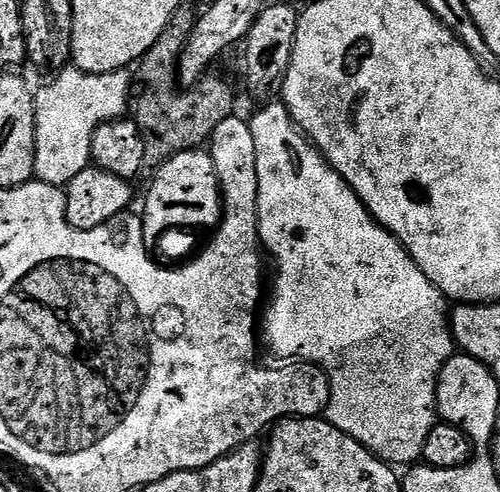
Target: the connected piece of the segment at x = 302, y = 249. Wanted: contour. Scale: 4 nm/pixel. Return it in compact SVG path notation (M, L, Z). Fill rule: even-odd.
M271 100L266 103L255 115L250 115L249 118L251 124L251 137L253 138L253 148L255 149L256 156L256 170L257 170L257 204L259 205L259 241L262 249L269 255L269 262L275 265L275 279L270 279L269 282L269 297L265 302L265 309L261 314L261 330L267 333L267 342L271 345L271 350L275 354L280 354L280 359L283 360L302 360L305 362L314 362L316 366L322 366L327 372L327 379L331 381L331 395L329 396L329 404L325 411L326 421L330 422L332 426L335 426L341 432L345 432L349 436L353 436L353 440L357 440L362 446L366 446L372 454L379 455L384 462L390 464L392 467L400 468L399 466L407 466L410 462L419 462L423 457L423 445L425 440L429 436L429 432L434 428L437 421L437 383L439 375L443 372L443 366L447 362L448 358L452 357L456 353L457 347L455 344L455 338L451 335L451 324L449 321L449 302L444 298L443 293L437 289L435 285L429 280L429 276L425 276L425 272L421 272L421 268L417 268L417 264L409 256L409 252L402 246L402 244L395 239L395 237L384 228L379 221L372 216L367 210L365 204L360 200L355 189L350 186L345 179L339 175L338 171L334 169L324 158L323 153L319 151L318 146L303 133L302 130L296 126L293 119L291 119L291 113L287 111L287 107L283 105L282 101Z

